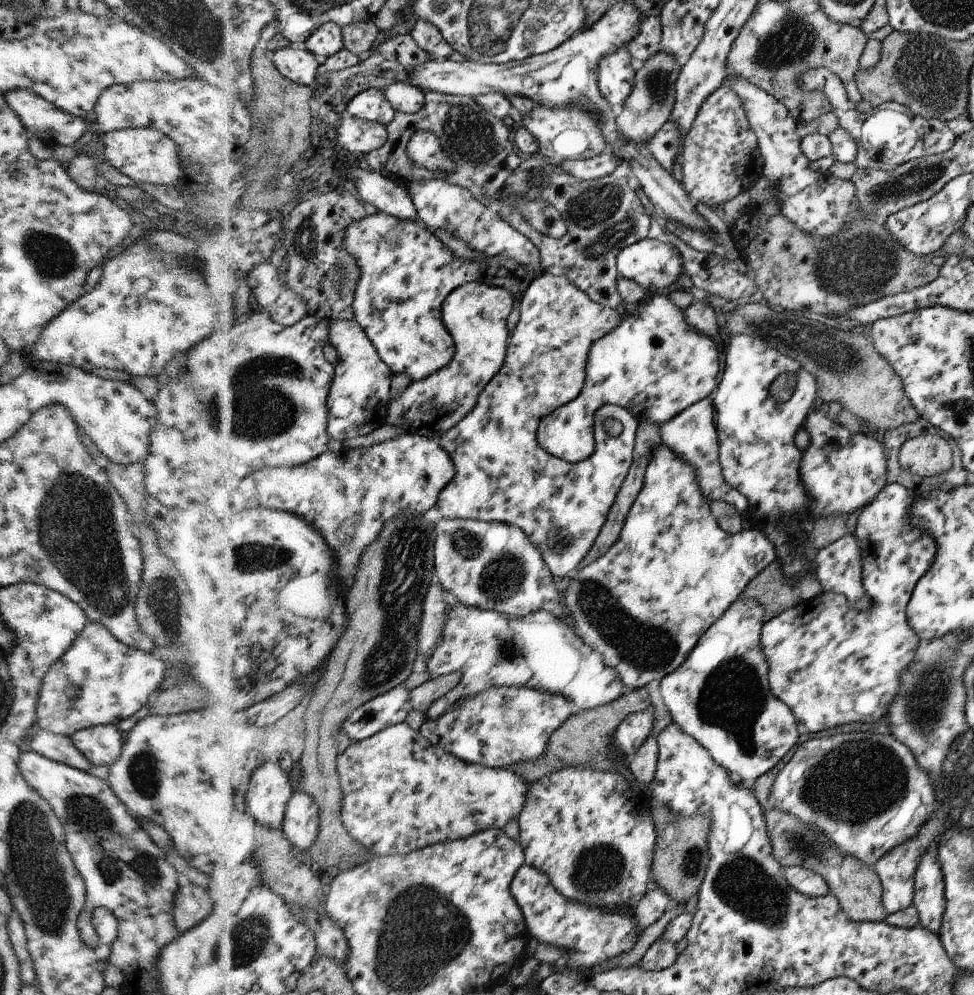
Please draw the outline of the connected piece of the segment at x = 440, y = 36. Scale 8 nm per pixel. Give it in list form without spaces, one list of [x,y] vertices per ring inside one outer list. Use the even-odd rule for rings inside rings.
[[[419,19],[411,34],[424,50],[430,51],[430,54],[436,55],[440,60],[450,58],[455,50],[441,28],[431,20]]]

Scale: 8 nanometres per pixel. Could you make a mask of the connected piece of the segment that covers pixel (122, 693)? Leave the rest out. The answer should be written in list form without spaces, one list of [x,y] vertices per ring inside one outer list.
[[[90,622],[43,678],[36,722],[44,731],[69,737],[90,727],[116,725],[146,706],[166,674],[166,664],[152,653],[129,647],[104,625]]]

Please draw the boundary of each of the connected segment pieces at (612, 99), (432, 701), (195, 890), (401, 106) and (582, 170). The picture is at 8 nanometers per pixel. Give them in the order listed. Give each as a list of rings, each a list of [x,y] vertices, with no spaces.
[[[622,47],[599,62],[599,89],[612,106],[622,106],[632,92],[635,72],[630,64],[631,58],[628,50]]]
[[[450,673],[430,679],[426,684],[412,691],[412,702],[416,710],[428,714],[429,710],[442,698],[460,686],[463,674]]]
[[[193,885],[180,887],[175,894],[174,918],[182,933],[198,926],[213,911],[214,905],[207,889]]]
[[[395,82],[386,93],[394,108],[403,113],[419,113],[427,105],[427,93],[412,82]]]
[[[602,152],[588,159],[563,161],[558,164],[572,176],[580,180],[596,180],[597,178],[609,175],[618,170],[621,166],[620,158],[612,152]]]

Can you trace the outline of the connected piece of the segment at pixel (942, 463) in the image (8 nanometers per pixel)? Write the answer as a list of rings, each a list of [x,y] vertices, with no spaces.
[[[940,435],[906,440],[899,450],[899,466],[911,476],[940,476],[952,468],[952,450]]]

